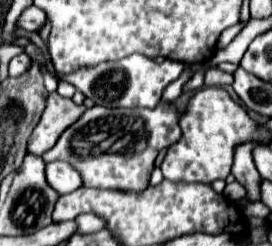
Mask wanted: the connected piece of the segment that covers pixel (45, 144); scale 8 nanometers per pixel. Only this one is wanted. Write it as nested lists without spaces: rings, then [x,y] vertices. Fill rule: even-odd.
[[[57,91],[51,93],[47,97],[43,117],[29,139],[27,151],[33,155],[43,155],[47,149],[51,149],[51,145],[55,145],[59,135],[85,113],[85,109],[85,105],[75,105],[73,99],[61,97]]]

